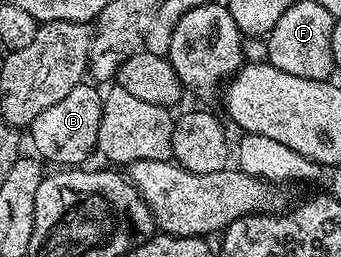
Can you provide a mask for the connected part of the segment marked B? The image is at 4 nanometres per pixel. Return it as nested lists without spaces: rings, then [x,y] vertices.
[[[81,82],[66,94],[66,98],[54,102],[54,106],[49,106],[34,118],[30,126],[32,132],[32,144],[35,155],[41,161],[52,166],[80,166],[84,159],[91,152],[97,151],[98,142],[98,122],[102,122],[102,106],[104,97],[101,89],[96,89],[97,85],[92,82]]]

